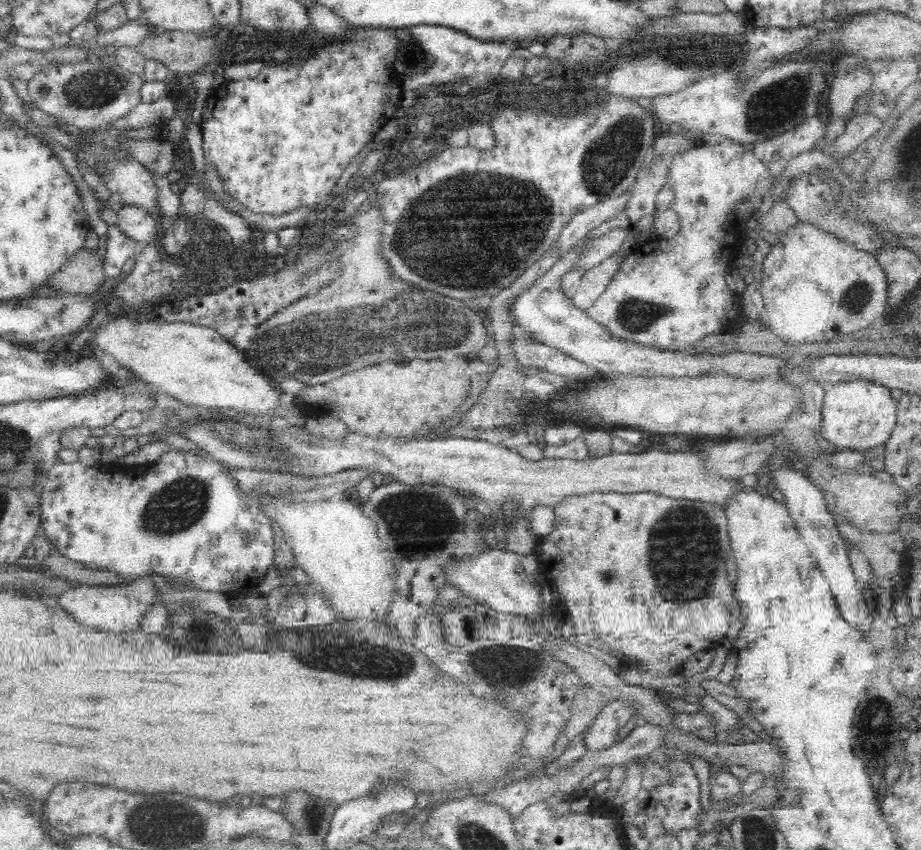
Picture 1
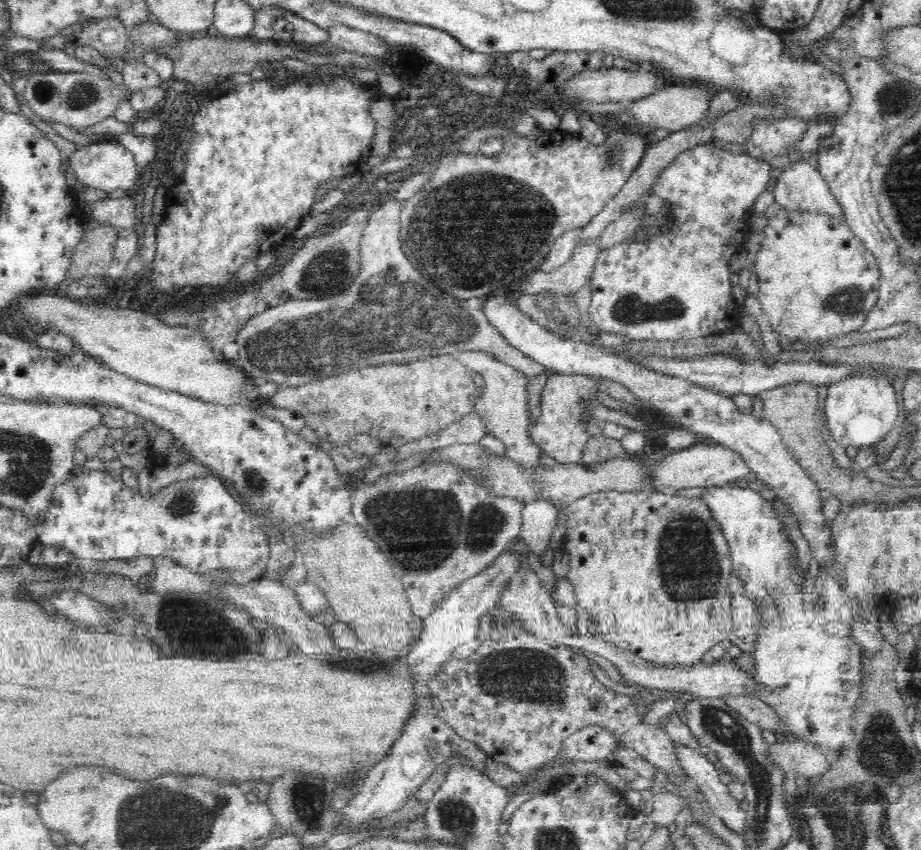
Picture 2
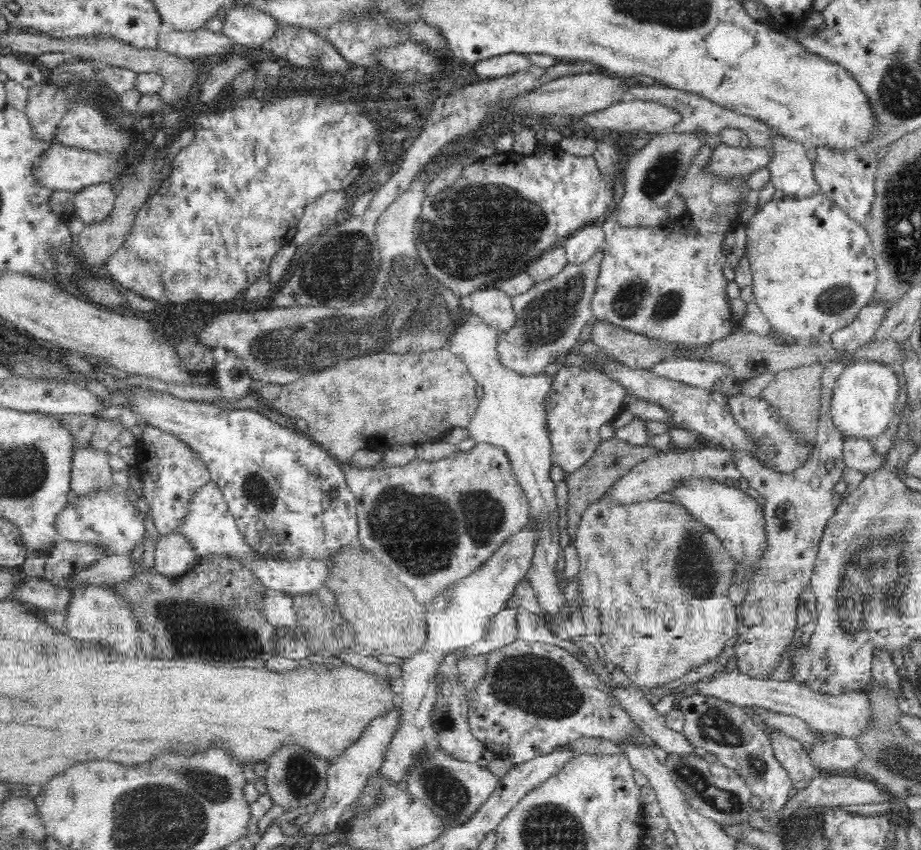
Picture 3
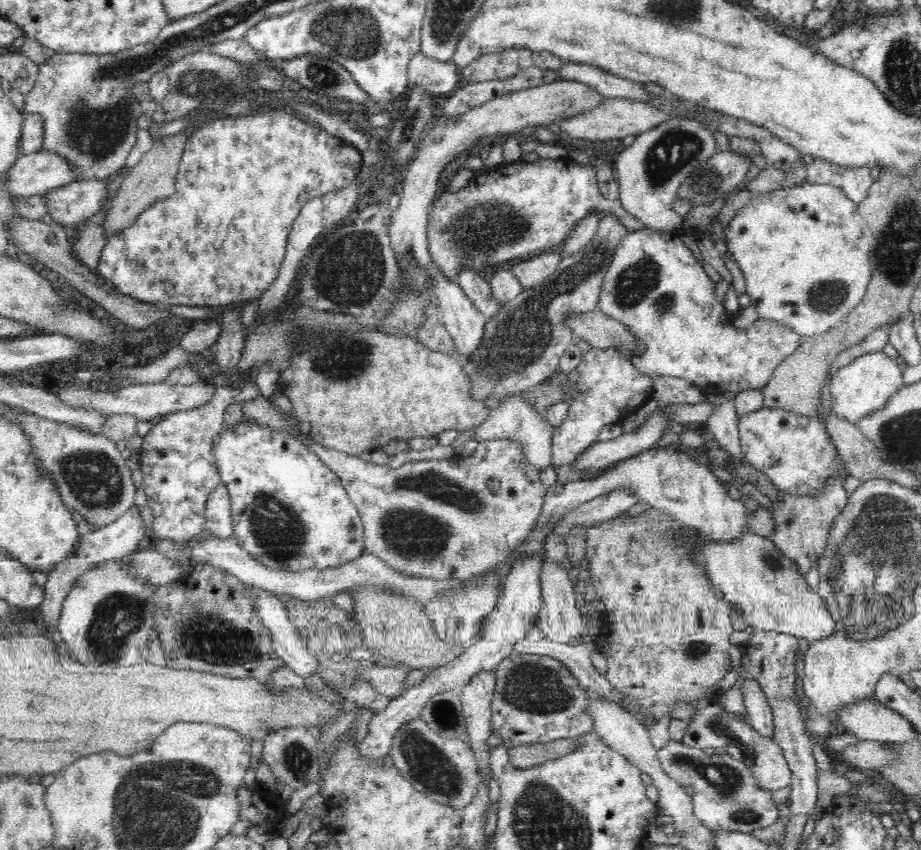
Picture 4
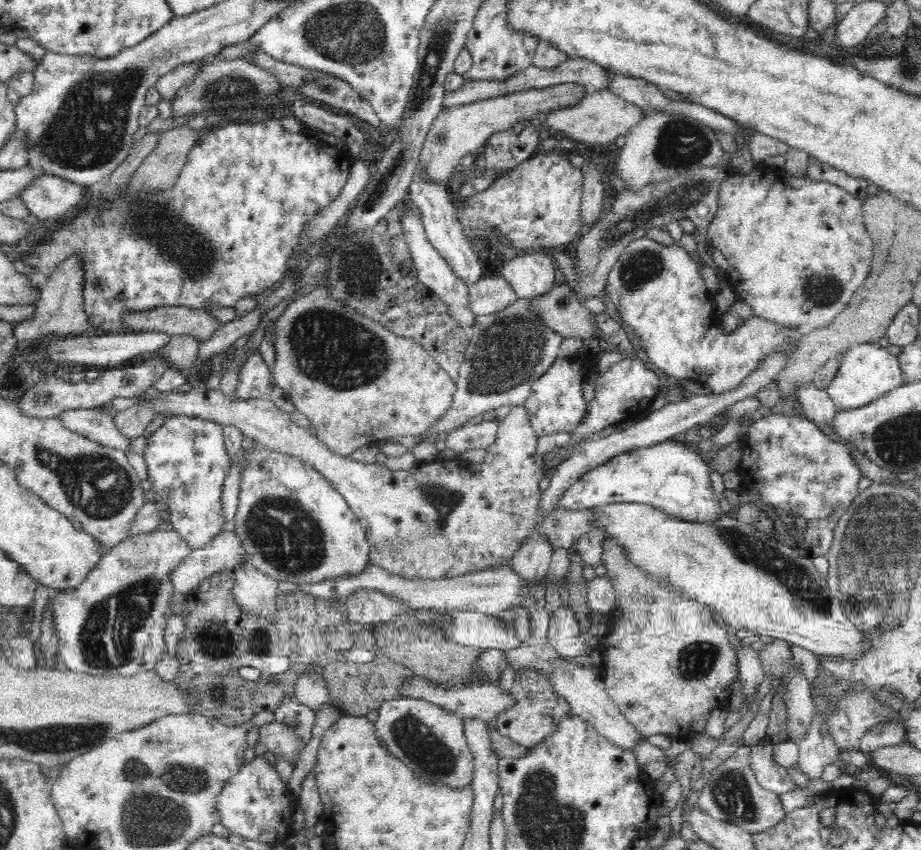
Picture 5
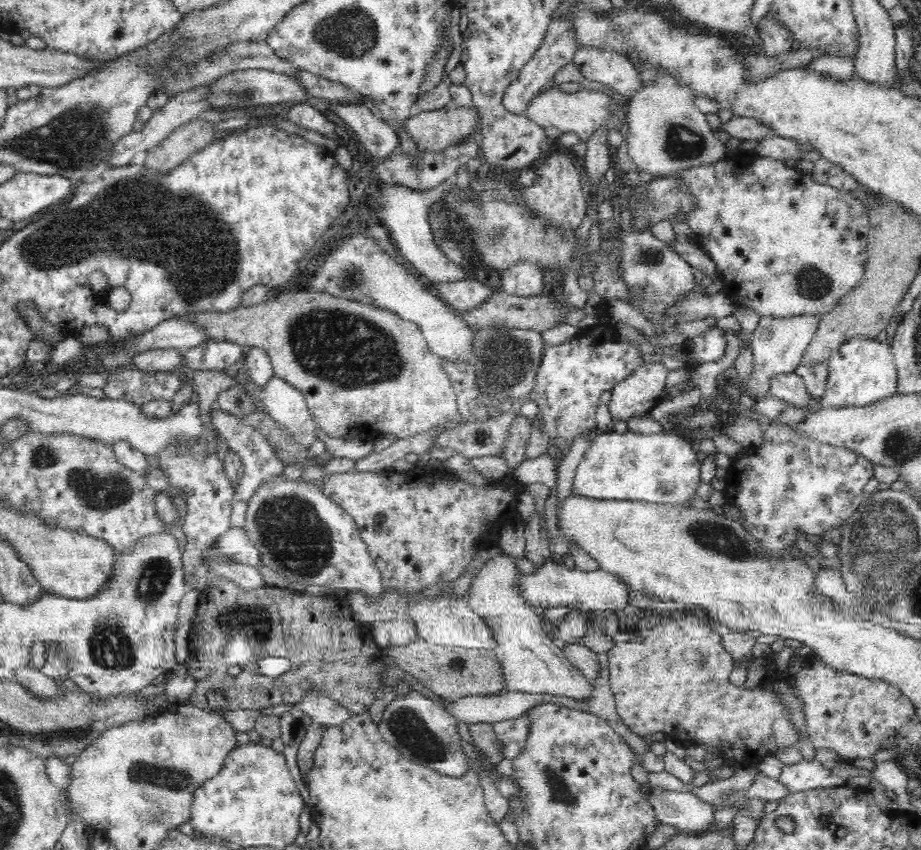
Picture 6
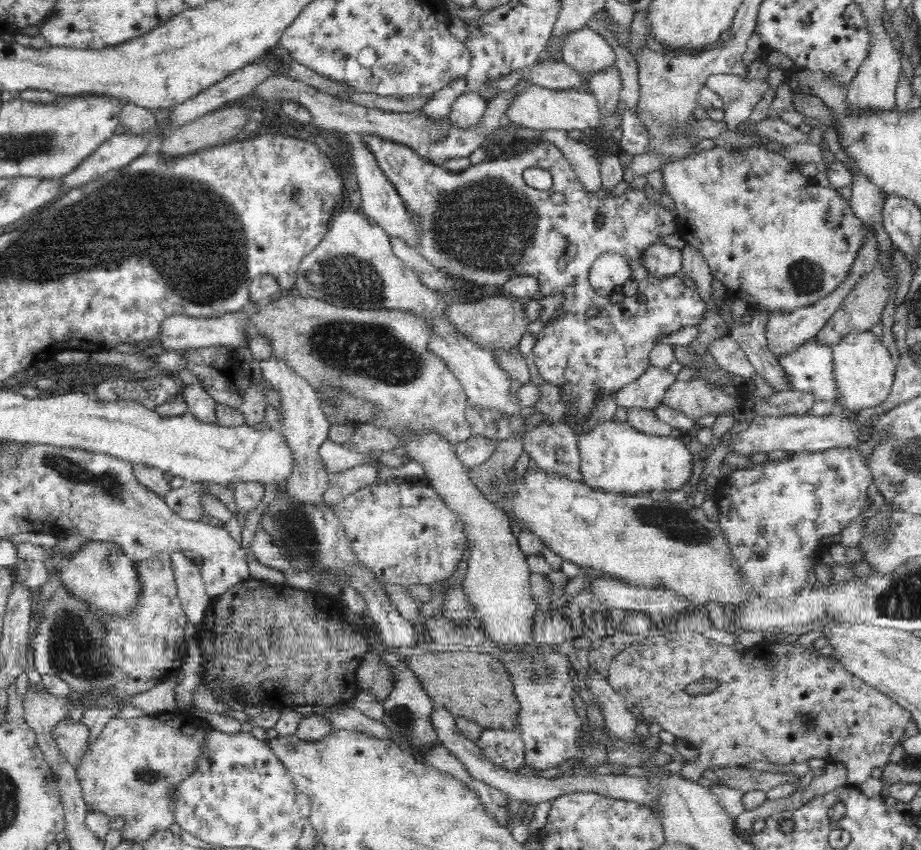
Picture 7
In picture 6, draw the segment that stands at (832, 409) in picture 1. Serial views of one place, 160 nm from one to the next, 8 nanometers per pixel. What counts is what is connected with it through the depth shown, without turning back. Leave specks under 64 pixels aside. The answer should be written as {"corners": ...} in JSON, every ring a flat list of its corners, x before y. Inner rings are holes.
{"corners":[[852,338,830,355,828,363,828,384,822,396,826,408,863,407,898,393,896,363,886,341]]}

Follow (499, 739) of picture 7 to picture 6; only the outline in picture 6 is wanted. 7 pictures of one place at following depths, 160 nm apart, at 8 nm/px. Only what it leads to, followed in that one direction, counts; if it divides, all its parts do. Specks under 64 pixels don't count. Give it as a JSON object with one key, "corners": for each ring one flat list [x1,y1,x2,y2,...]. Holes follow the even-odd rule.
{"corners":[[526,713,515,719,500,721,494,724,493,727,500,743,502,743,504,758,512,760,526,746,528,734,530,734,532,728,532,718]]}

